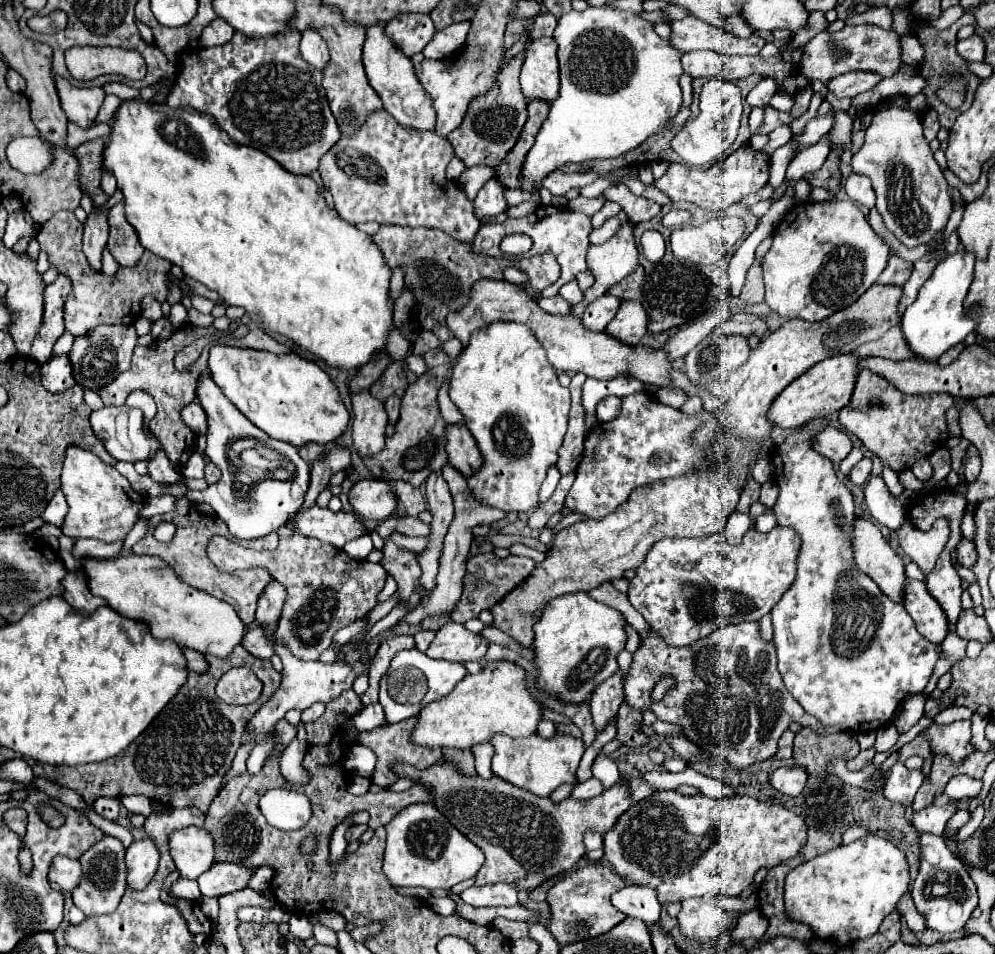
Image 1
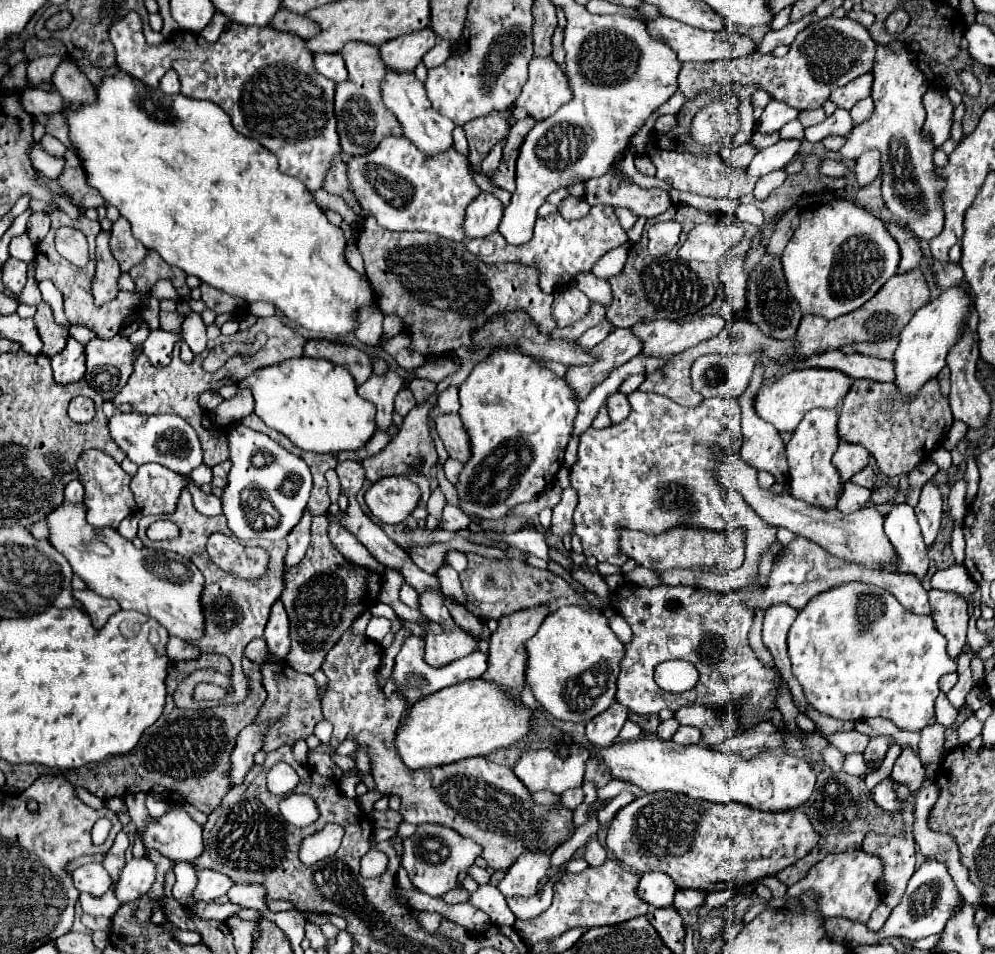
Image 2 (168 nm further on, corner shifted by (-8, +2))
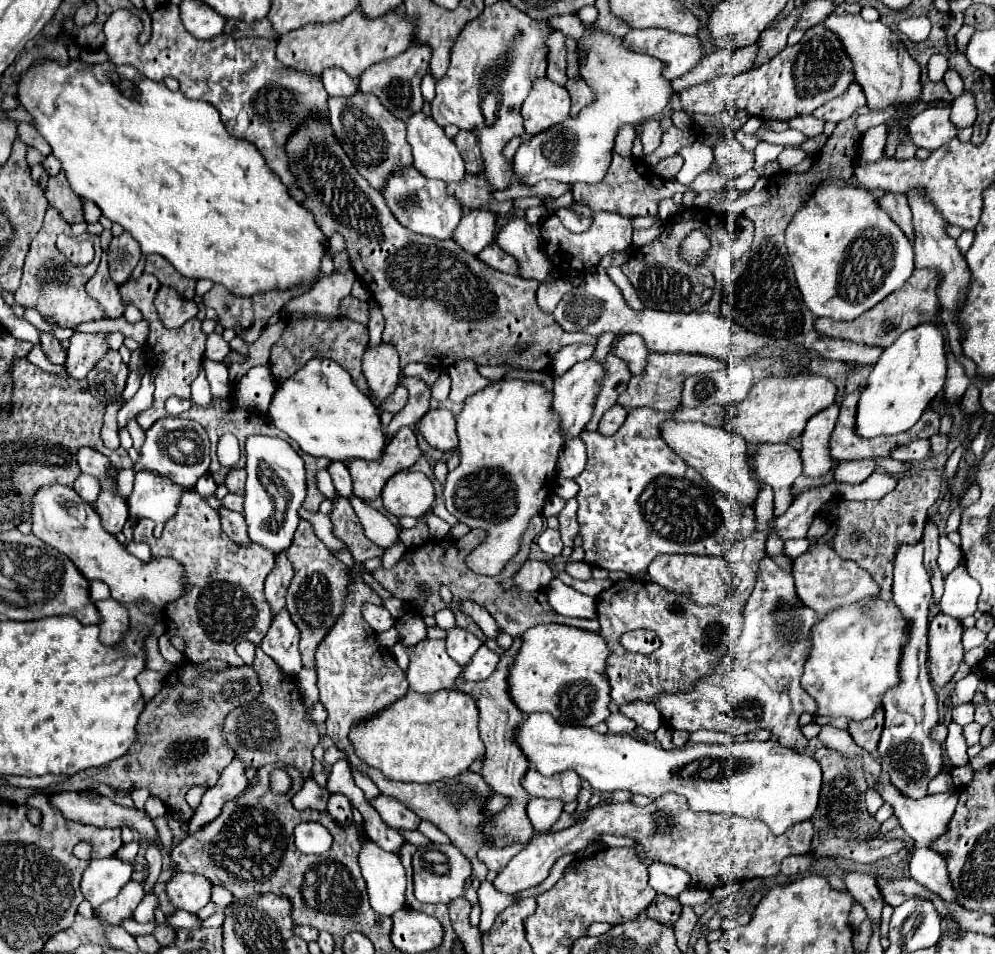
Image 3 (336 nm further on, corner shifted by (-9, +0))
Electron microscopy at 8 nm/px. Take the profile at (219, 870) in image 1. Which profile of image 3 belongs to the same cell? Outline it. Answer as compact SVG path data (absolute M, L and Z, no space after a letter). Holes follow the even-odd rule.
M176 873L166 885L170 901L178 909L186 909L190 913L198 913L206 903L210 903L212 887L214 883L208 877L196 873Z

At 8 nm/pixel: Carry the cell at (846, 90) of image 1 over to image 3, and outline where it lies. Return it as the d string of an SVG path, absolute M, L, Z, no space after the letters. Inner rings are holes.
M854 81L840 97L836 97L836 99L824 103L820 109L816 109L814 117L832 121L832 123L840 123L844 119L850 119L854 115L854 111L862 105L866 105L866 97L864 97L864 91L860 89L860 85Z

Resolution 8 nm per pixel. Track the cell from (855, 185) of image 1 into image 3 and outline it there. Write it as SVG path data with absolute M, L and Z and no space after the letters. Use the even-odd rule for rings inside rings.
M884 125L872 127L864 133L862 143L860 143L860 157L864 161L880 161L884 159L884 149L886 149L886 139L888 139L888 131L884 129Z

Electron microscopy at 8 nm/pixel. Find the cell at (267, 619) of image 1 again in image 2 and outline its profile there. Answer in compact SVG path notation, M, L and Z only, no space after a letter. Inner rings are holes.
M275 603L271 609L271 617L267 621L265 627L265 635L263 635L265 643L267 643L267 651L275 657L285 659L287 653L291 651L291 639L289 639L289 619L287 613L283 609L283 603Z

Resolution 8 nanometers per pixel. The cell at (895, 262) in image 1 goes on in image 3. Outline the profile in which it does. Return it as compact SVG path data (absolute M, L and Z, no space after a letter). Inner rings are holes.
M886 193L880 201L878 201L880 209L884 209L890 219L904 231L904 235L914 243L916 235L914 235L914 227L912 227L912 213L910 213L910 205L906 195L894 195L894 193Z

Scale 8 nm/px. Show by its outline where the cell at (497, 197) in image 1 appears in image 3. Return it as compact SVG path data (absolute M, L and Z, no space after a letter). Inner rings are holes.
M468 209L454 233L454 241L468 253L478 255L484 245L494 241L496 215L490 209Z

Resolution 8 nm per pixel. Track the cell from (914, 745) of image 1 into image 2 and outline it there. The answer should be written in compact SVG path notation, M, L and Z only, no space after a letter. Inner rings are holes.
M967 651L967 653L961 653L957 660L957 672L959 674L958 681L956 685L947 693L948 699L956 709L964 705L966 696L973 689L970 662L971 655L969 655L969 651Z

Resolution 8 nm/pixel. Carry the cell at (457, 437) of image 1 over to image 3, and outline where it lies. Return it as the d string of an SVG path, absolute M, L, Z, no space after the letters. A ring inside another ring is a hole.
M448 409L428 411L420 421L420 433L438 451L456 453L456 449L458 449L456 419Z

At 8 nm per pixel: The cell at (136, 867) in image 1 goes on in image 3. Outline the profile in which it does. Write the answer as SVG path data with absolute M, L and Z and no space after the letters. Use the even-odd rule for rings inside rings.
M130 879L128 885L122 887L122 891L118 893L116 899L106 901L100 907L100 915L108 921L108 923L120 923L124 917L132 917L134 909L138 907L138 903L144 897L144 883L142 881L134 881Z

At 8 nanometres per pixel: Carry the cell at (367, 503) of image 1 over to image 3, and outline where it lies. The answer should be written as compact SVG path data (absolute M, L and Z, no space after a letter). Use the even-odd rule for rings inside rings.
M400 471L388 479L382 489L382 503L394 517L416 517L420 519L434 501L434 487L424 473Z

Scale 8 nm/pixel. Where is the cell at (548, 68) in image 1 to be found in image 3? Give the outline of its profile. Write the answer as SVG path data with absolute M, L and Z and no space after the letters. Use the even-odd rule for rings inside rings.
M538 77L530 95L522 105L524 127L528 135L536 135L568 117L570 95L562 85L556 85L548 77Z

